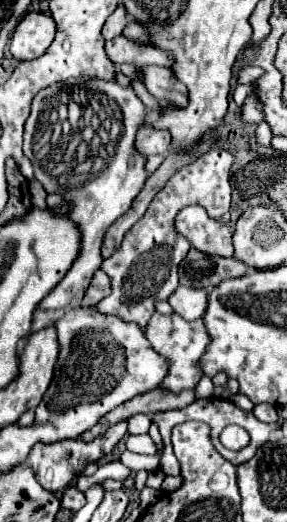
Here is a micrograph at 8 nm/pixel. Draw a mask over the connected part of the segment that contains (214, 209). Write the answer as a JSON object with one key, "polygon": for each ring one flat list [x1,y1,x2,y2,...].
{"polygon":[[213,147,203,157,197,157,197,161,181,167,181,171,177,171,169,183,165,183,165,187,151,201,145,215,125,233,121,247,103,261,101,269,111,279,111,293,101,303,97,303,97,311,137,323,141,331,145,331,151,315,155,313,155,303,167,301,169,295,179,287,177,267,191,249,191,243,175,231,177,211,189,205,201,205,207,209,211,219,219,219,223,213,227,213,231,205,231,165,233,155,225,149]]}

